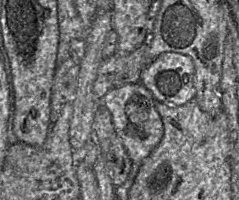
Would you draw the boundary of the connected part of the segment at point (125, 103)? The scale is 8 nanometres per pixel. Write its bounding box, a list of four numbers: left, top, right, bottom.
[102,83,164,163]

